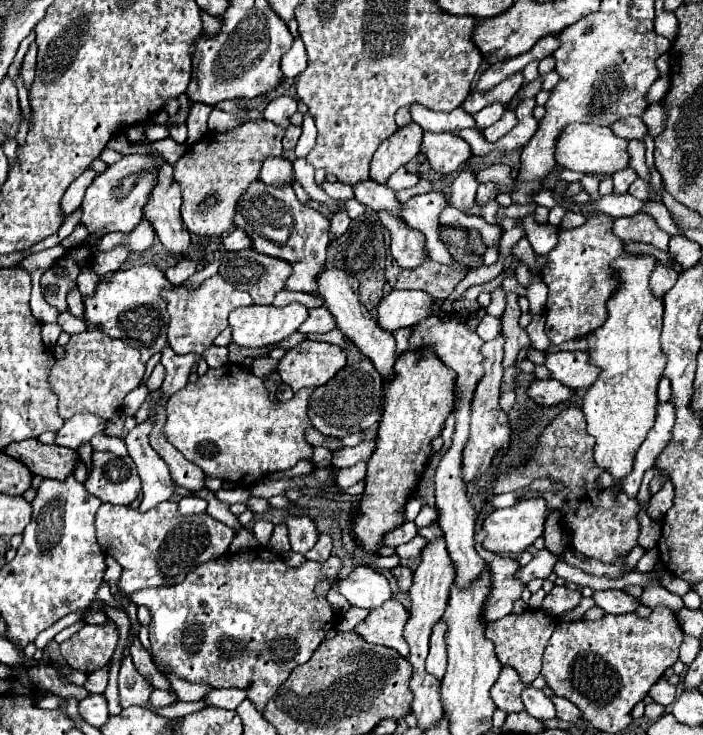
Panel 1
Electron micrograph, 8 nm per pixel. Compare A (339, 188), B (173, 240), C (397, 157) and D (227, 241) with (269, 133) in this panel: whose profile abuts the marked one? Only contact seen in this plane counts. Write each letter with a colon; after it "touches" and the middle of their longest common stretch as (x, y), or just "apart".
A: apart
B: touches (181, 201)
C: apart
D: touches (224, 232)

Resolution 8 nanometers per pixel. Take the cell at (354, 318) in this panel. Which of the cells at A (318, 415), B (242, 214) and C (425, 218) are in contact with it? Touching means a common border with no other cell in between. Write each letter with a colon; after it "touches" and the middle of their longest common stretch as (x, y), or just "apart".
A: touches (375, 369)
B: touches (317, 281)
C: apart

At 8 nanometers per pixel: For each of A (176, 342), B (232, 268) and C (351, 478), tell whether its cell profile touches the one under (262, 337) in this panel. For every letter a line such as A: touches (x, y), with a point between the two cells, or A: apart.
A: touches (234, 309)
B: touches (262, 304)
C: apart

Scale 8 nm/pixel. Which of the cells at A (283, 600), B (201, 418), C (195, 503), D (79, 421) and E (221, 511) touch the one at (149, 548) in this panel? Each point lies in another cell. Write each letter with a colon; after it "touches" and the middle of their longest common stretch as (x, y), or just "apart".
A: touches (180, 581)
B: apart
C: touches (189, 514)
D: apart
E: touches (221, 521)

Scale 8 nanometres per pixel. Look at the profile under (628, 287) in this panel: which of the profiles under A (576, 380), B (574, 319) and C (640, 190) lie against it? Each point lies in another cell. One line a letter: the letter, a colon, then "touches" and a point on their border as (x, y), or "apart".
A: touches (592, 366)
B: touches (611, 294)
C: apart

